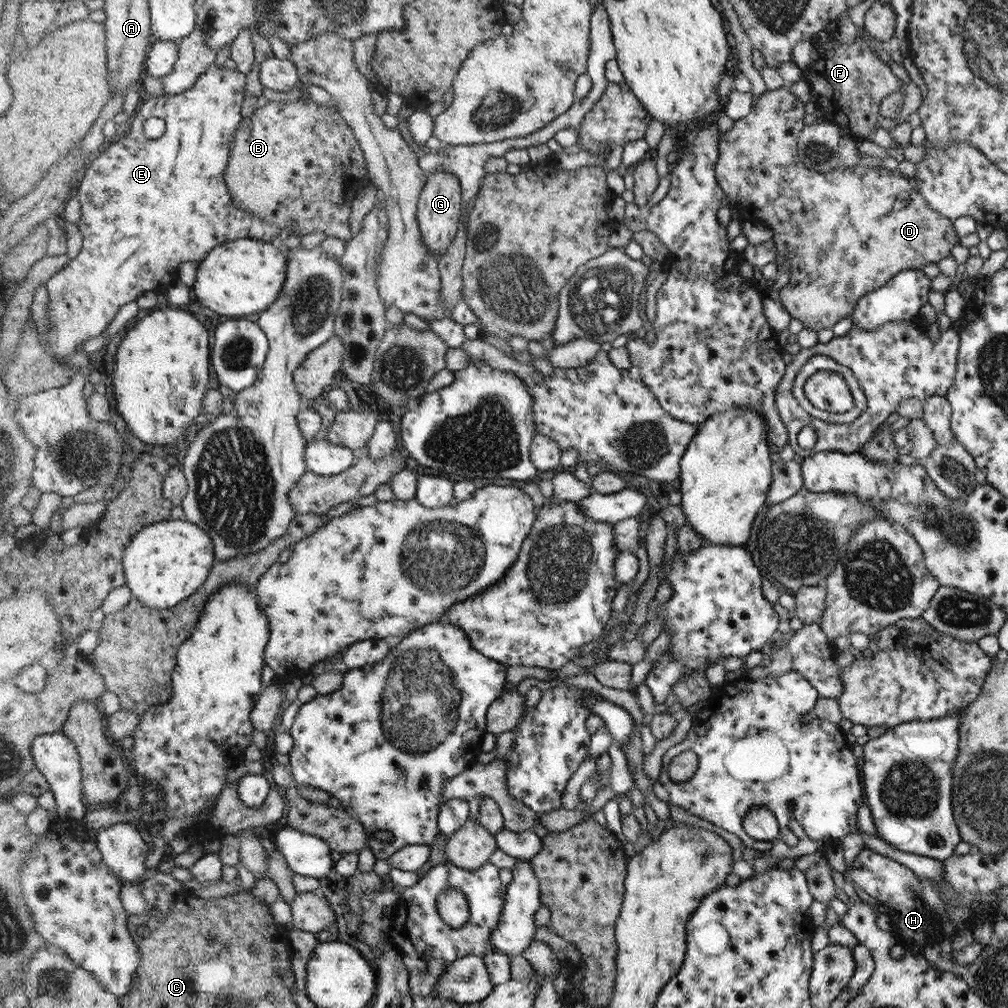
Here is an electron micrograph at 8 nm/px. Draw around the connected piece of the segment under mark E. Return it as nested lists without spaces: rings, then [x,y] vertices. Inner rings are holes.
[[[212,65],[211,69],[203,74],[196,86],[188,92],[179,94],[173,97],[171,94],[162,96],[150,96],[146,102],[140,107],[140,111],[135,114],[135,120],[132,123],[132,128],[125,137],[122,137],[118,142],[111,145],[107,152],[102,153],[87,170],[81,185],[78,187],[78,197],[83,204],[83,216],[78,224],[81,232],[84,234],[83,249],[80,254],[69,263],[69,266],[62,269],[58,274],[55,274],[47,287],[51,292],[51,334],[47,340],[46,348],[48,352],[54,355],[55,358],[60,358],[62,362],[72,355],[81,352],[80,344],[84,344],[85,340],[96,338],[100,334],[106,332],[106,328],[112,324],[112,320],[116,318],[116,314],[130,302],[136,302],[144,292],[148,290],[156,290],[158,283],[169,282],[169,274],[178,272],[178,268],[184,262],[196,261],[201,262],[212,254],[217,246],[223,245],[228,241],[235,241],[236,239],[252,238],[259,239],[262,242],[271,242],[272,238],[280,231],[280,227],[266,222],[258,215],[250,214],[244,209],[236,206],[236,202],[231,195],[230,188],[225,183],[224,171],[228,166],[228,161],[232,155],[232,144],[235,139],[236,129],[242,124],[242,107],[243,100],[246,97],[246,75],[238,70],[230,71],[224,69],[223,66]],[[150,118],[162,118],[167,122],[167,131],[162,138],[153,139],[146,134],[146,120]]]

